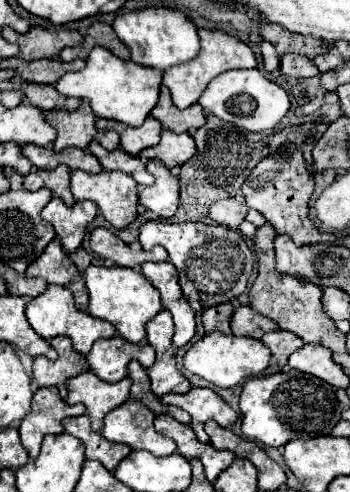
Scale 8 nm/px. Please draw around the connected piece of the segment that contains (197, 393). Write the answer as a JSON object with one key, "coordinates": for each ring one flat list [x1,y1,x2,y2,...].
{"coordinates":[[191,388,187,394,165,394,161,402,179,406,191,414,191,428,195,430,199,442,209,442,209,436,203,430,207,420,215,420,223,428,237,420,237,412,211,388]]}

